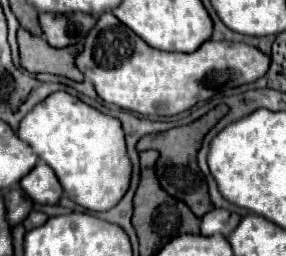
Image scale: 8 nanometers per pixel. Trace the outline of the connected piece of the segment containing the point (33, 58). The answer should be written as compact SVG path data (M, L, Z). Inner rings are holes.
M26 29L18 31L20 61L30 73L54 73L74 81L82 81L84 75L78 71L74 59L82 51L82 45L70 45L66 49L54 49L46 39L30 35Z

